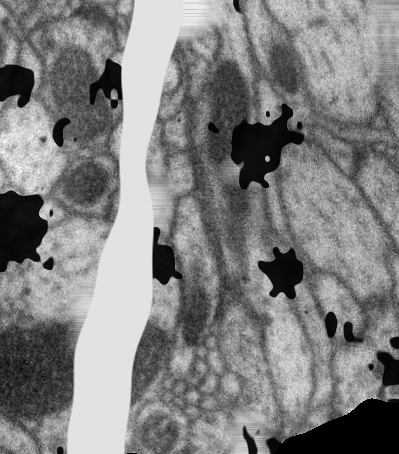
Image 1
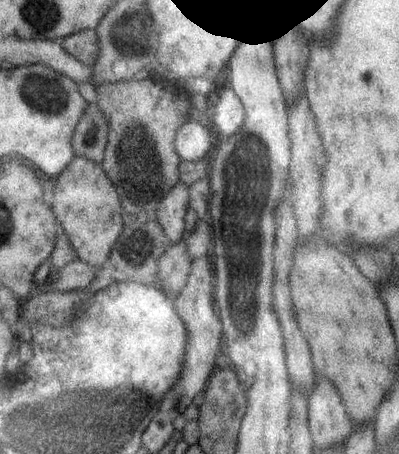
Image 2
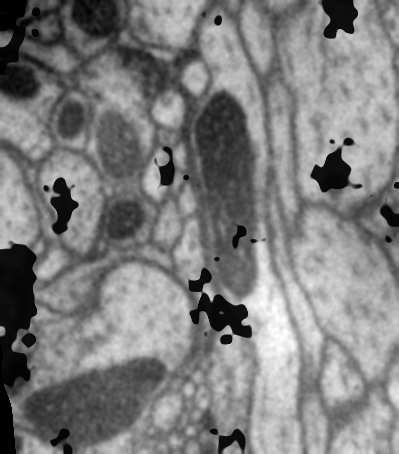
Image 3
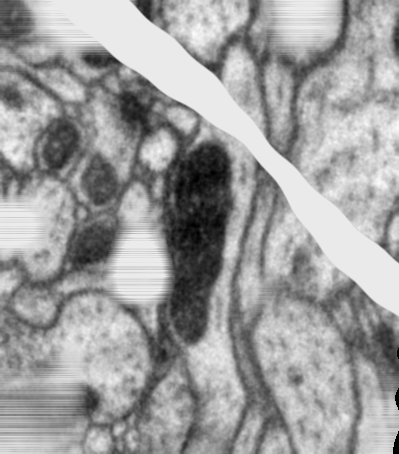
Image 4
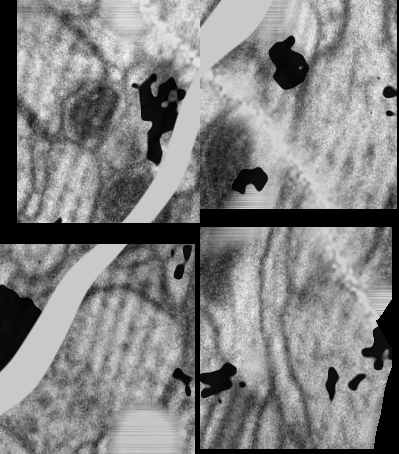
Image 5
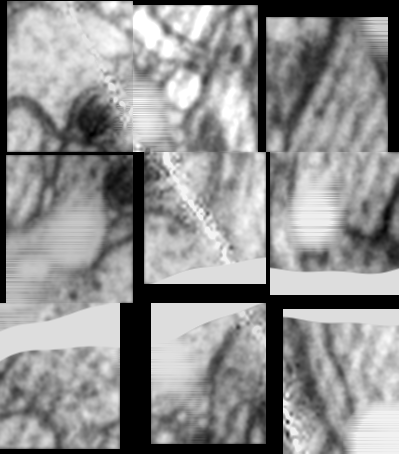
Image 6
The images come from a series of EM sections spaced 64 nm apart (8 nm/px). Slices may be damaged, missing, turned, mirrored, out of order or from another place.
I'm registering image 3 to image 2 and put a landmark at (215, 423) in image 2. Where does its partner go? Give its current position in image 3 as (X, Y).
(225, 385)

